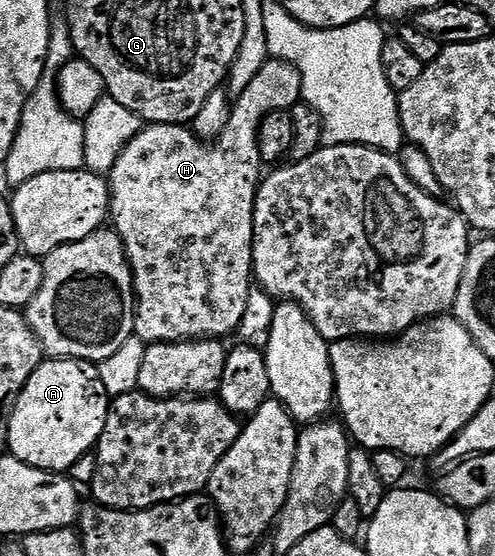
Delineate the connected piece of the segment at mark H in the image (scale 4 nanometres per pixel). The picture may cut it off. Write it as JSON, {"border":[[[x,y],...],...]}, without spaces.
{"border":[[[270,58],[256,72],[252,84],[244,88],[242,94],[237,95],[233,103],[228,124],[224,124],[224,132],[220,132],[218,138],[209,144],[203,144],[193,129],[185,125],[160,126],[157,124],[147,125],[142,128],[129,144],[120,152],[114,167],[108,173],[110,184],[110,217],[112,229],[120,236],[120,240],[126,249],[126,259],[130,265],[130,271],[134,277],[134,334],[141,342],[153,344],[156,342],[189,342],[200,338],[212,338],[222,340],[225,334],[234,334],[244,315],[247,307],[249,292],[254,278],[254,205],[258,199],[258,188],[262,185],[264,177],[264,163],[258,147],[258,133],[260,124],[268,112],[277,110],[290,111],[302,102],[302,74],[287,62],[284,58]]]}

